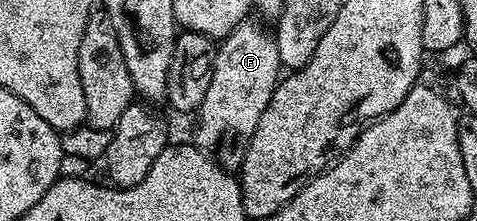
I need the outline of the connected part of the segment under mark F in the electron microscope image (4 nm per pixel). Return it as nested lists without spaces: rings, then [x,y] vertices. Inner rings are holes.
[[[247,18],[222,37],[214,53],[212,83],[196,113],[198,125],[192,142],[227,170],[241,169],[252,134],[260,126],[260,114],[264,114],[280,79],[277,39],[261,26],[257,19]]]

